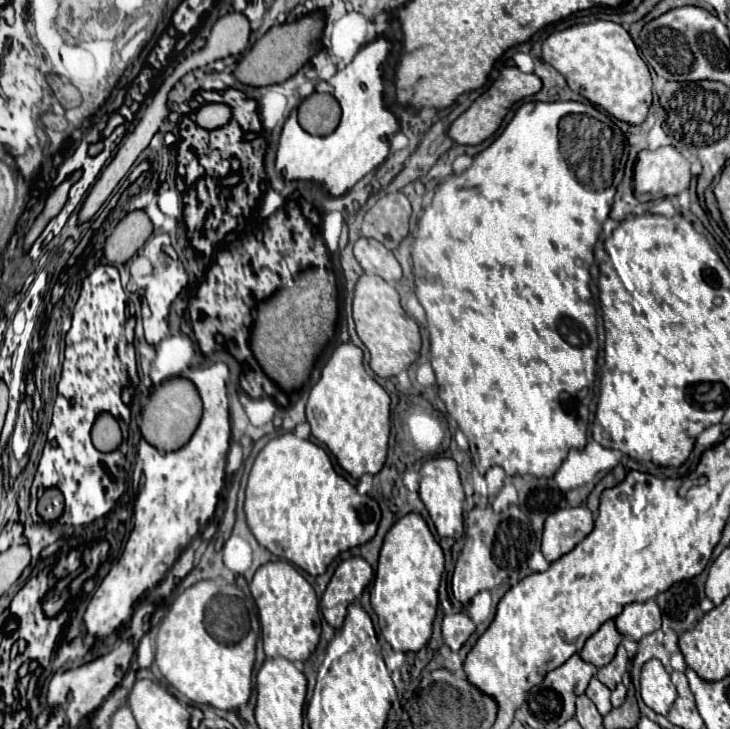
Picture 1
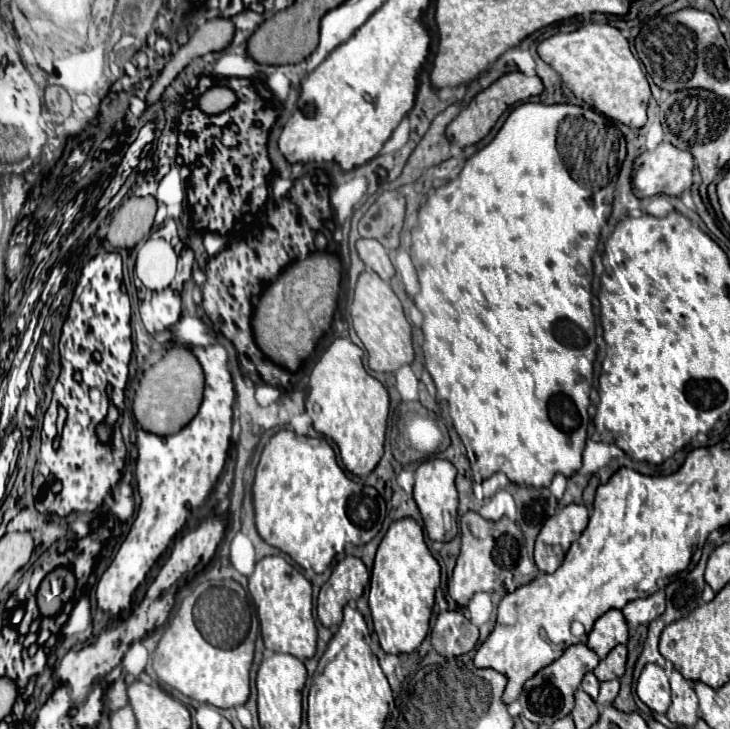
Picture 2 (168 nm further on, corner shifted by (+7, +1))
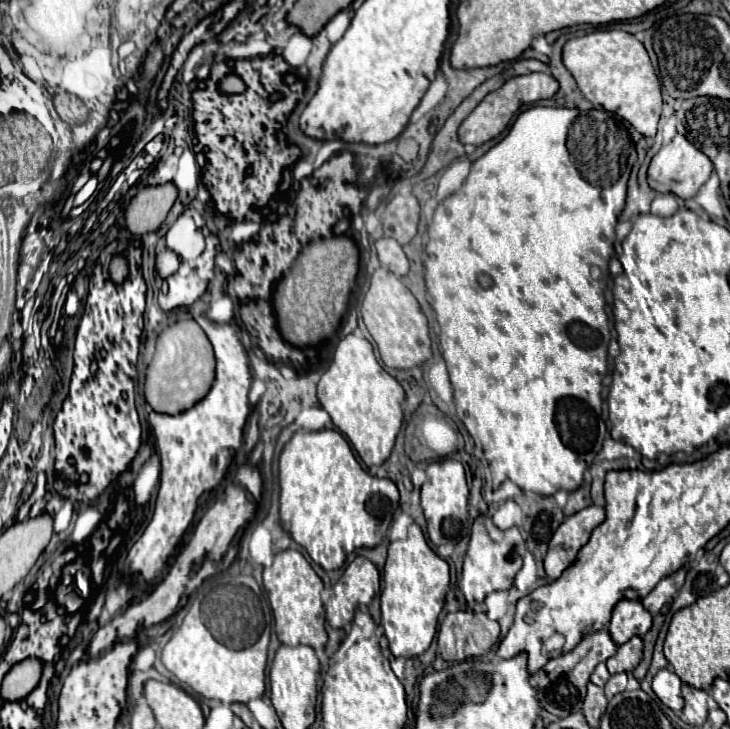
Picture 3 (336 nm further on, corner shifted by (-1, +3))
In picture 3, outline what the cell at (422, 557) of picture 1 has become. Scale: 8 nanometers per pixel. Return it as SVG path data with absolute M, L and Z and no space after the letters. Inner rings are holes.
M418 523L410 525L406 539L390 543L383 568L380 608L384 635L396 657L416 657L430 647L438 629L438 615L444 607L448 583L448 563L430 549Z

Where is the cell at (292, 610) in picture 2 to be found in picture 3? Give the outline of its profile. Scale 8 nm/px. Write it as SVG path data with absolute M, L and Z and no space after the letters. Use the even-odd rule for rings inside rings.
M286 549L274 557L274 563L264 569L264 589L268 593L272 613L274 613L274 631L284 645L308 645L314 651L322 651L326 645L326 613L322 605L322 579L314 573L310 563L300 551Z

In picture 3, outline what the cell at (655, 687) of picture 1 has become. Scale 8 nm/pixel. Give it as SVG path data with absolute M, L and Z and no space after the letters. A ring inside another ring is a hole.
M660 669L656 675L654 675L654 681L652 681L652 689L656 693L656 697L666 705L670 707L672 711L680 711L684 707L684 699L682 699L682 693L680 693L680 677L670 671L670 669Z

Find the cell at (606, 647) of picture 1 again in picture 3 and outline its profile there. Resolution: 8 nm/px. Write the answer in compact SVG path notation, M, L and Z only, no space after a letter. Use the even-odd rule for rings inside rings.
M620 601L612 611L612 621L608 625L610 637L616 645L626 643L634 635L642 637L652 627L650 613L640 601Z

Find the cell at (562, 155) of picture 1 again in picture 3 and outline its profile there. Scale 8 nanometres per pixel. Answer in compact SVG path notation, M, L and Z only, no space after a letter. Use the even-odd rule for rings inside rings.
M536 105L536 107L530 107L526 111L522 111L516 121L512 123L508 135L496 143L488 153L484 153L480 159L476 159L472 163L472 169L470 169L470 175L466 179L466 183L462 185L462 189L458 189L456 193L452 193L450 197L446 197L444 201L438 203L436 211L434 211L434 217L428 225L428 243L426 243L426 255L428 259L424 259L424 265L426 265L426 287L428 287L428 293L432 295L432 307L436 311L436 321L440 325L440 349L442 349L442 357L446 361L446 367L448 367L448 375L450 375L450 383L452 383L452 389L454 389L454 405L456 405L456 415L458 419L466 425L468 433L472 437L478 437L482 449L484 449L484 455L488 459L488 465L490 465L490 471L492 471L492 479L494 479L494 485L500 485L504 479L512 479L520 489L524 491L532 491L532 493L538 493L538 495L554 495L558 489L566 489L566 491L574 491L578 489L578 485L582 483L582 477L584 477L584 471L586 467L594 461L596 453L602 449L602 443L604 443L604 437L608 435L606 427L604 427L604 421L600 419L600 413L602 413L602 399L600 399L600 391L602 391L602 377L606 375L606 369L608 369L608 343L610 343L610 327L608 327L608 317L606 317L606 311L604 311L604 289L606 287L606 277L608 275L608 263L614 252L613 243L616 239L616 233L614 233L614 227L616 227L616 217L620 215L620 211L624 209L624 201L626 201L626 181L628 179L620 179L620 155L616 151L616 135L618 135L618 125L614 121L614 117L604 111L604 109L590 109L590 111L578 111L578 109L568 109L568 107L544 107L544 105ZM478 275L490 275L494 285L490 289L482 289L478 285Z

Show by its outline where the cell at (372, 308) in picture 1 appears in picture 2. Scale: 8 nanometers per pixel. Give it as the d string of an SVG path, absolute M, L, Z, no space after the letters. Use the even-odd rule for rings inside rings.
M364 271L358 277L350 315L352 315L354 329L368 351L368 367L372 371L394 373L402 365L408 365L414 361L412 327L408 323L408 319L404 317L400 299L396 297L396 293L392 291L392 287L386 281L382 281L378 275L374 275L374 271Z

